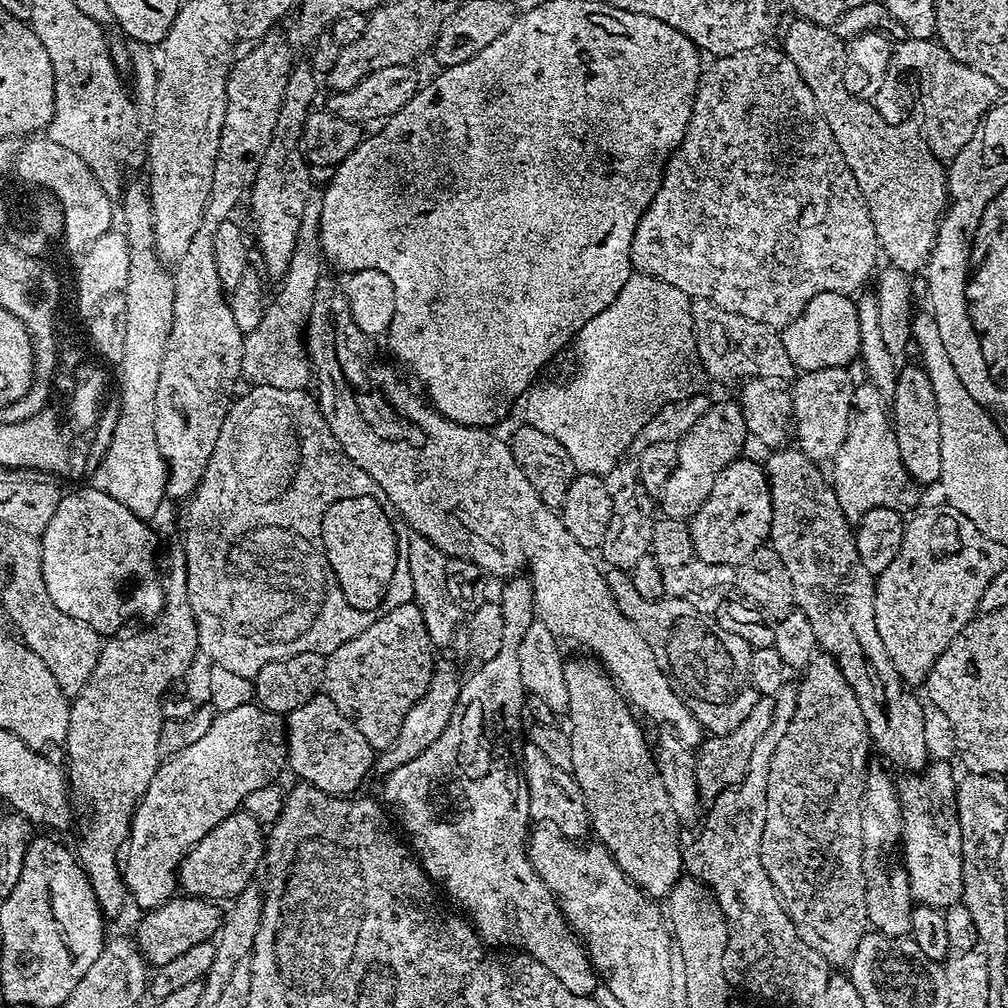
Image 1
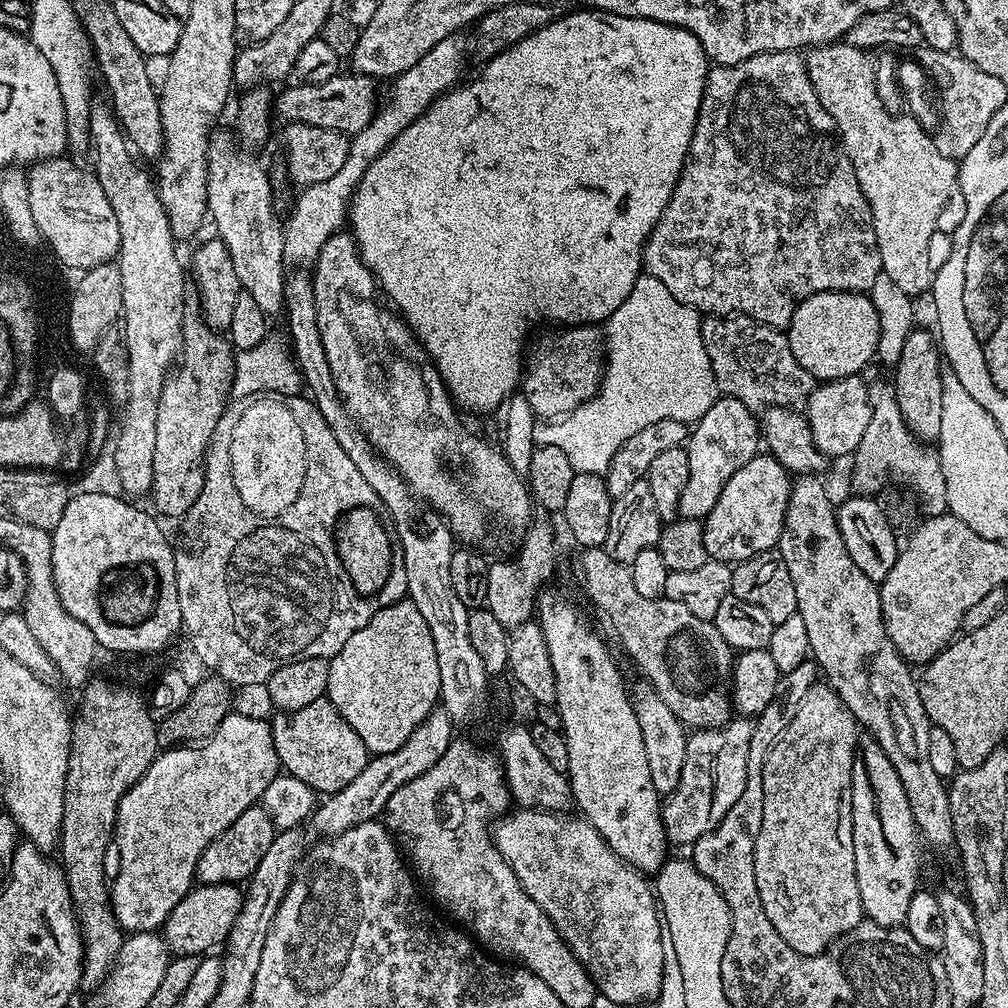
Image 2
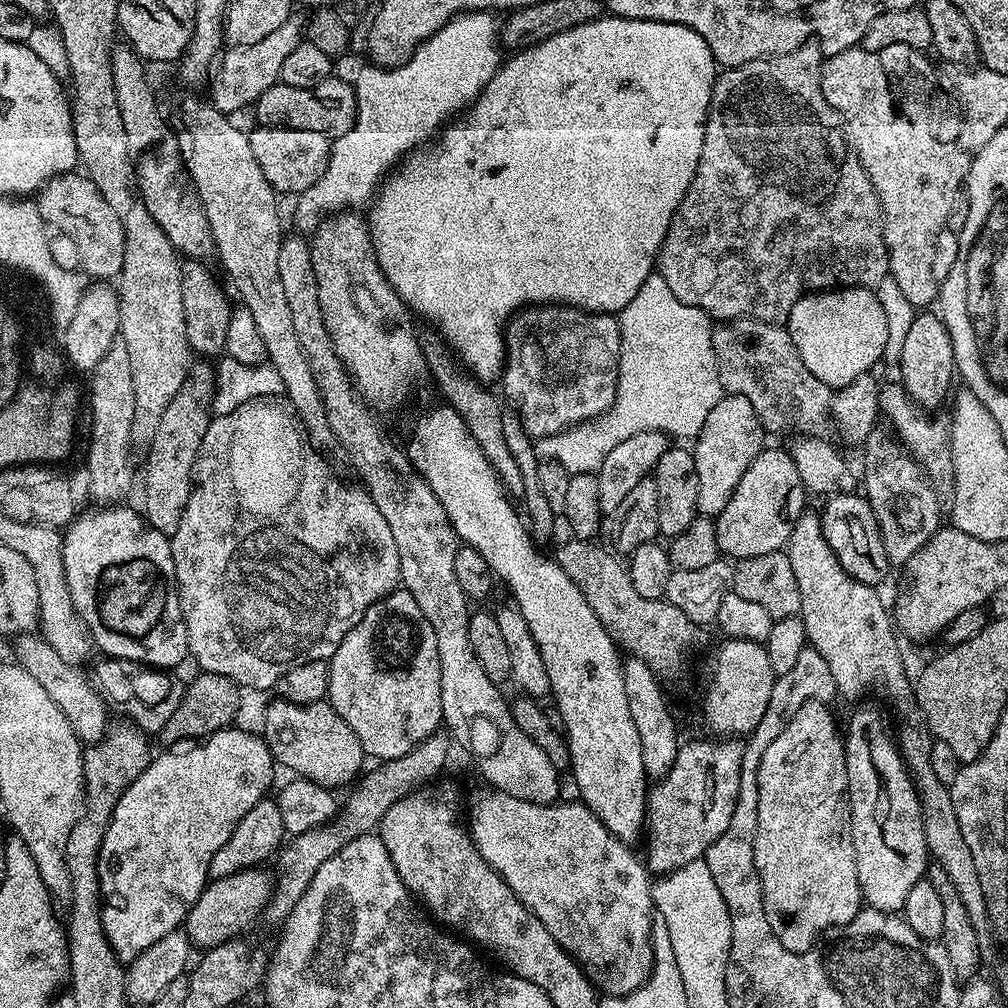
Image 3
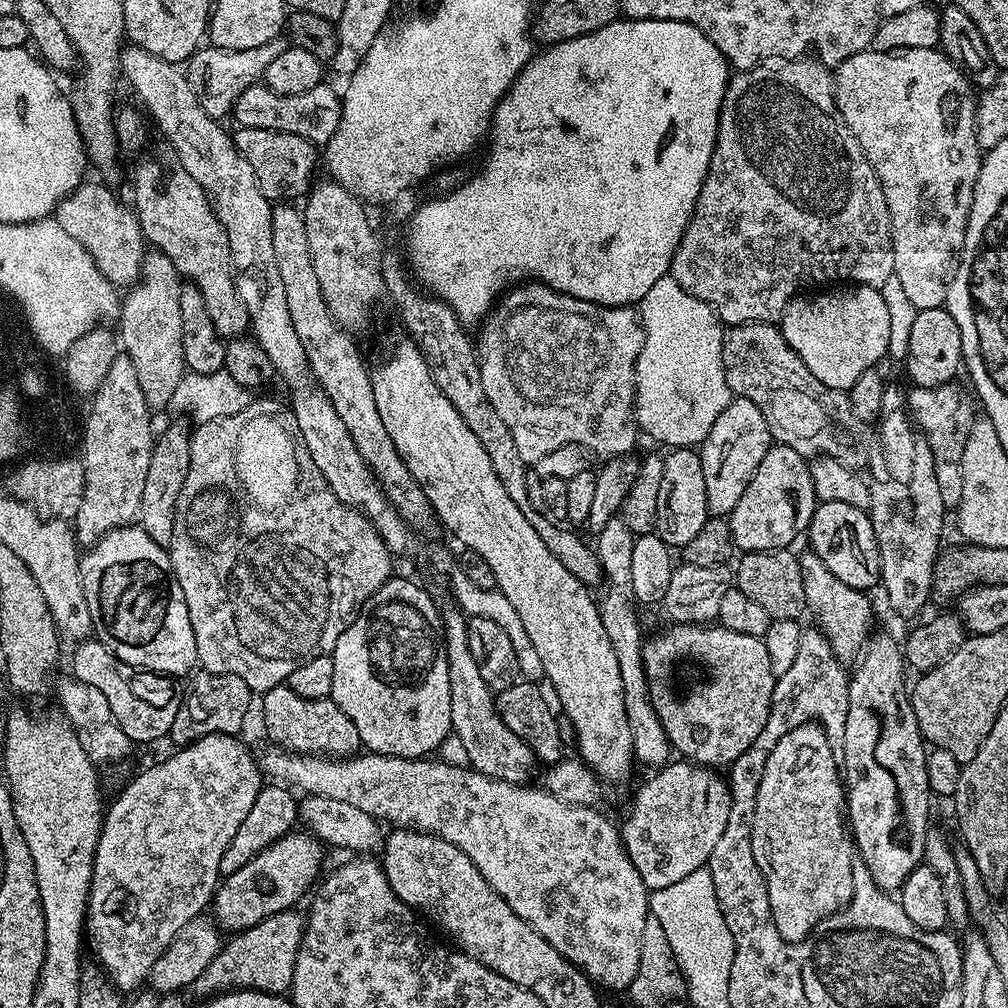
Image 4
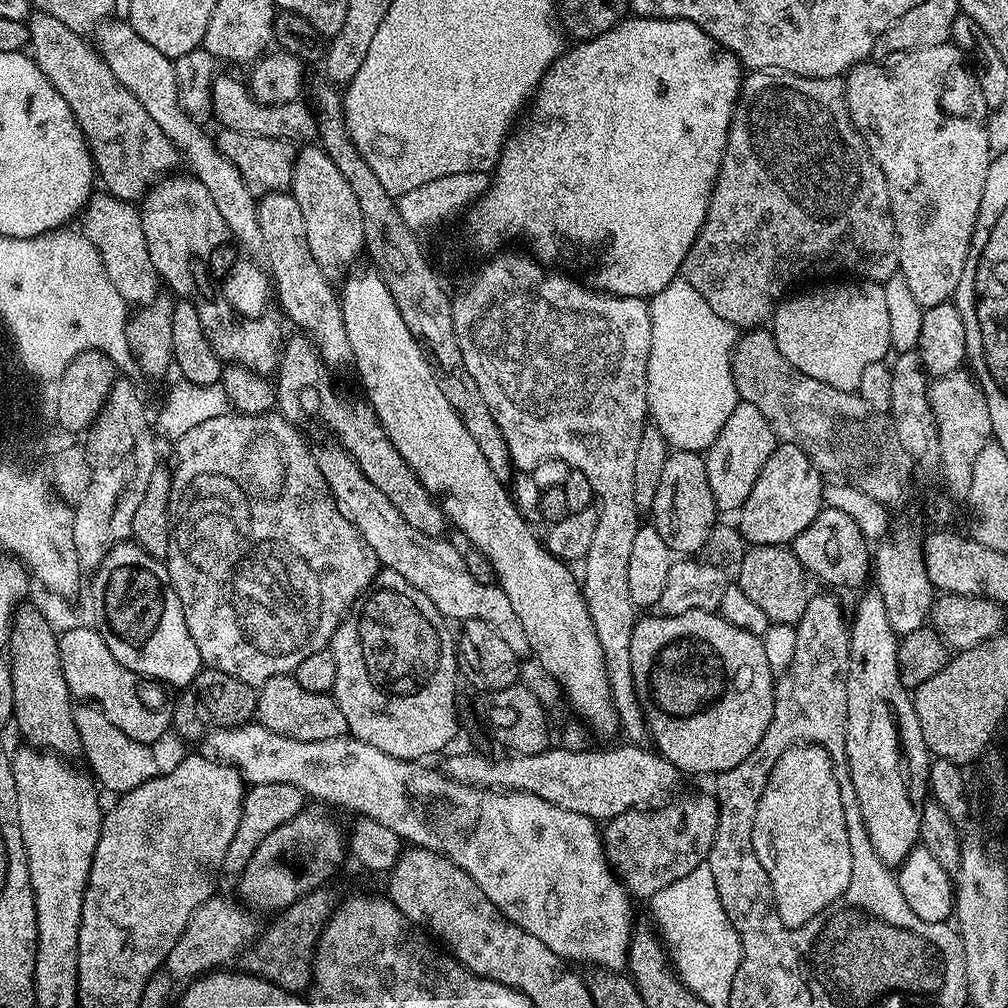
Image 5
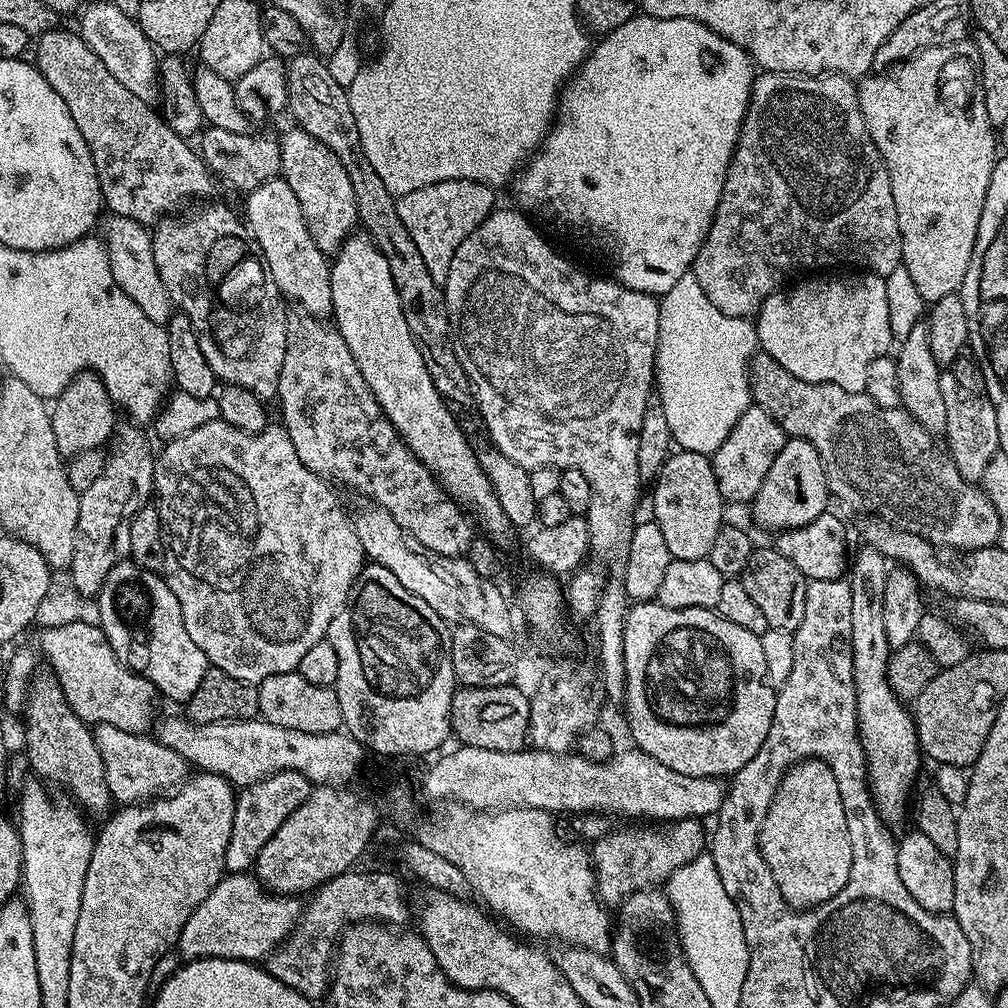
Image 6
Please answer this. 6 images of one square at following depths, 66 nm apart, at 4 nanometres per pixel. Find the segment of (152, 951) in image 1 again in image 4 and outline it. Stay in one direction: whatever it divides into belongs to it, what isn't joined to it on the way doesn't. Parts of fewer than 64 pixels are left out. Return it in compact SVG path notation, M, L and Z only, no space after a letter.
M307 830L286 833L278 842L250 858L242 870L234 870L234 874L221 879L210 905L215 923L225 933L235 934L274 914L285 912L287 908L296 908L299 900L304 895L307 897L313 885L321 879L324 851L325 845Z

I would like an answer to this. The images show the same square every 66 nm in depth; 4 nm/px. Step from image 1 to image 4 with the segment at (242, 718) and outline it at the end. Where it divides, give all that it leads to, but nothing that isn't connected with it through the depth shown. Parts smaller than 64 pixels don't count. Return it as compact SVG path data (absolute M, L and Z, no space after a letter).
M210 734L183 745L161 764L138 773L121 790L120 797L109 808L107 805L92 863L86 940L92 943L93 954L100 956L99 967L121 993L139 989L178 930L211 905L222 879L222 854L230 846L230 838L238 834L238 826L246 822L246 814L250 814L261 787L262 769L257 757L252 757L240 738Z

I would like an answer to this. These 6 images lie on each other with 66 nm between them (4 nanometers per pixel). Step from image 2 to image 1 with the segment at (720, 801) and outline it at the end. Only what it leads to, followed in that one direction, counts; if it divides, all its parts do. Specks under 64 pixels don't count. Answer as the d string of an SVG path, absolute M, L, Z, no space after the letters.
M760 696L754 710L750 710L750 714L746 714L746 718L742 718L742 722L738 726L734 726L734 730L730 730L730 734L709 735L701 743L695 753L696 781L700 787L701 797L705 801L715 800L727 788L735 788L742 782L742 778L750 766L750 753L754 751L756 743L766 739L769 735L767 732L771 730L772 723L776 720L776 702L771 696Z

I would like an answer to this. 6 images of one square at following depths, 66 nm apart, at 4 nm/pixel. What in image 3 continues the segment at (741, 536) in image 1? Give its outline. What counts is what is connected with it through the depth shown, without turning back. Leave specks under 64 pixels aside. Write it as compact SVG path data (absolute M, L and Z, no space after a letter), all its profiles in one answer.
M765 446L742 474L726 510L715 517L718 546L725 557L739 562L758 554L779 552L806 511L806 489L791 451Z

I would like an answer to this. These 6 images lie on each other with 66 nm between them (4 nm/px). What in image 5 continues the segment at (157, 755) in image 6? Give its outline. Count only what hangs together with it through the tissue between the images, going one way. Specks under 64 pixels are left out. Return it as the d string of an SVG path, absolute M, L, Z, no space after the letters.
M80 702L72 709L74 714L74 724L78 726L78 736L84 758L88 758L91 775L95 783L99 785L105 793L116 792L123 794L142 786L142 782L153 780L158 774L156 768L156 756L153 749L142 742L134 742L110 718L106 718L103 708L96 707L92 702Z

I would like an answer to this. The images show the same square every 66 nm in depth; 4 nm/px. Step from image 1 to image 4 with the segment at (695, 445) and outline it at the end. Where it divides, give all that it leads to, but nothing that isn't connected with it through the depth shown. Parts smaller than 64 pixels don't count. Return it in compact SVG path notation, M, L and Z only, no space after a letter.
M737 396L728 403L726 410L722 410L722 414L718 414L714 426L710 426L710 434L698 448L711 515L727 518L732 513L773 443L773 429L768 427L762 410L758 410L754 402Z

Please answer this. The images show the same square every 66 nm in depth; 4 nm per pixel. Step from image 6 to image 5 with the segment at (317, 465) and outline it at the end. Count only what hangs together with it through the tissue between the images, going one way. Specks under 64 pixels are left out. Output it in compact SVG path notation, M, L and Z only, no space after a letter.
M295 334L283 341L280 354L278 371L274 376L276 385L276 403L279 415L284 416L291 424L299 425L300 420L308 420L313 416L321 420L335 439L358 462L362 474L390 498L390 502L422 534L437 538L445 535L446 517L441 510L436 497L432 496L426 486L422 486L420 479L414 474L414 470L398 454L398 450L390 442L386 430L380 424L372 405L363 399L352 401L336 393L332 385L330 369L320 357L320 351L316 349L310 337L303 334Z

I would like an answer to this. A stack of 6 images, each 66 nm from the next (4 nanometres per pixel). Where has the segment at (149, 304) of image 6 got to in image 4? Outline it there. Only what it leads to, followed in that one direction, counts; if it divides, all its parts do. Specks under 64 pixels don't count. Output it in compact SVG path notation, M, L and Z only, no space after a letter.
M103 182L80 184L56 207L54 219L74 242L78 242L94 258L98 270L117 289L124 290L140 279L146 255L146 241L139 218L127 204L120 204L113 189Z

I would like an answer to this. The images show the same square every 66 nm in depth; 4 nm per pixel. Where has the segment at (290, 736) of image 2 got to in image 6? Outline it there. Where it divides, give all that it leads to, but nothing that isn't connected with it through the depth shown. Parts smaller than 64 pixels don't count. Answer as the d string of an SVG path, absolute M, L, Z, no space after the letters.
M299 670L270 674L258 686L260 716L274 726L286 726L286 730L300 730L302 734L330 734L341 731L344 719L342 706L338 706L335 687L314 686L306 682Z

